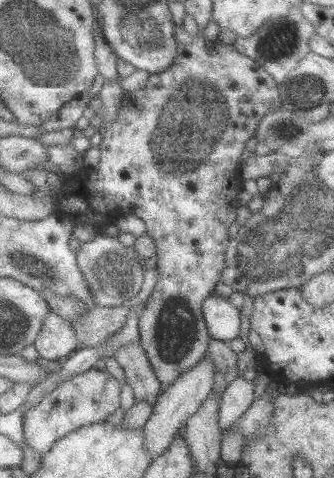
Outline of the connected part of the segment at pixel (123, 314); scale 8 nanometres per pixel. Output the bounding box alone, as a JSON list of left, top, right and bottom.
[73,303,130,348]

